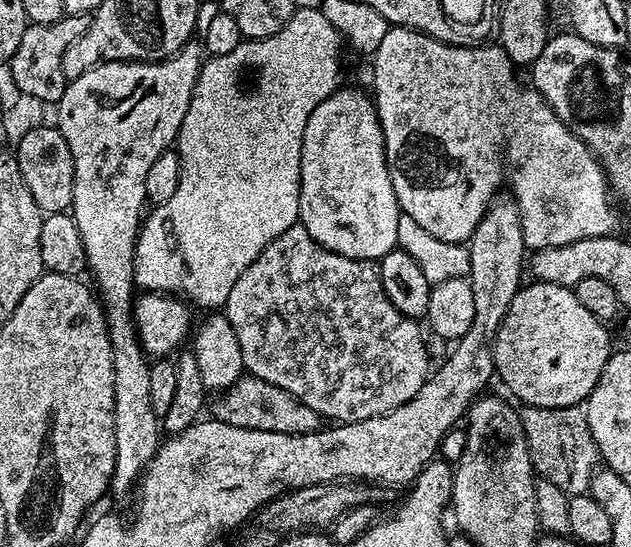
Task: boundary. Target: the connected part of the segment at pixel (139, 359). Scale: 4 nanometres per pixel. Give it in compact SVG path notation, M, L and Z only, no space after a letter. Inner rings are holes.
M189 43L182 46L172 57L167 57L164 61L102 61L95 65L86 75L78 75L78 79L69 81L64 88L62 99L55 106L56 121L55 128L60 130L62 139L66 139L66 147L70 147L70 155L74 159L74 191L72 192L72 207L70 215L76 220L76 226L82 239L84 248L84 260L86 262L87 272L92 272L92 277L96 280L94 284L95 292L98 294L98 300L104 311L104 320L108 323L108 338L112 344L112 362L114 363L114 471L112 472L111 492L117 493L118 496L124 497L133 492L134 486L139 482L141 473L154 459L156 449L162 440L162 425L158 420L154 407L150 407L150 361L144 352L143 345L140 344L140 334L136 331L134 320L134 278L132 276L132 260L136 254L136 239L138 230L142 224L142 212L140 208L146 205L146 175L153 165L154 159L162 155L175 142L178 131L182 127L182 119L186 119L186 111L190 107L192 92L196 86L196 80L200 74L202 64L202 49L199 44Z

